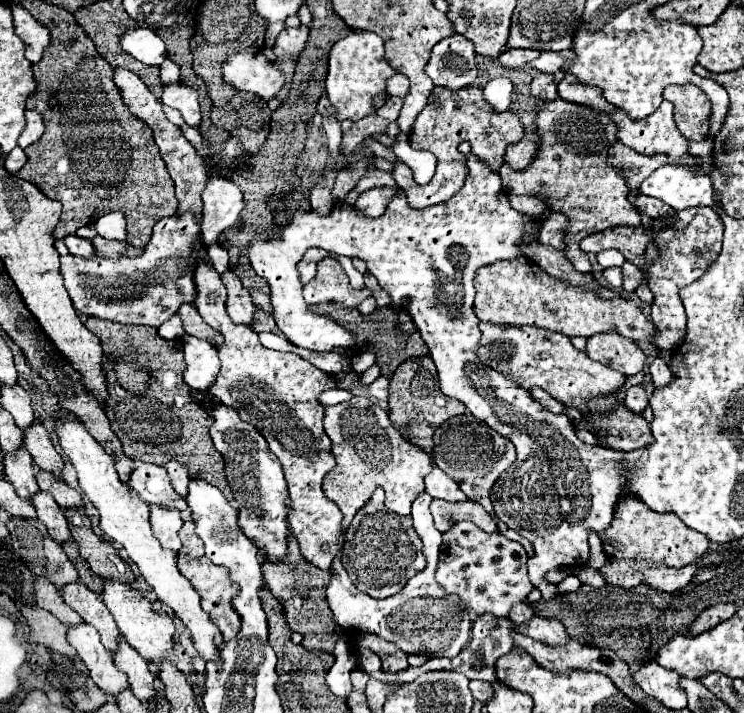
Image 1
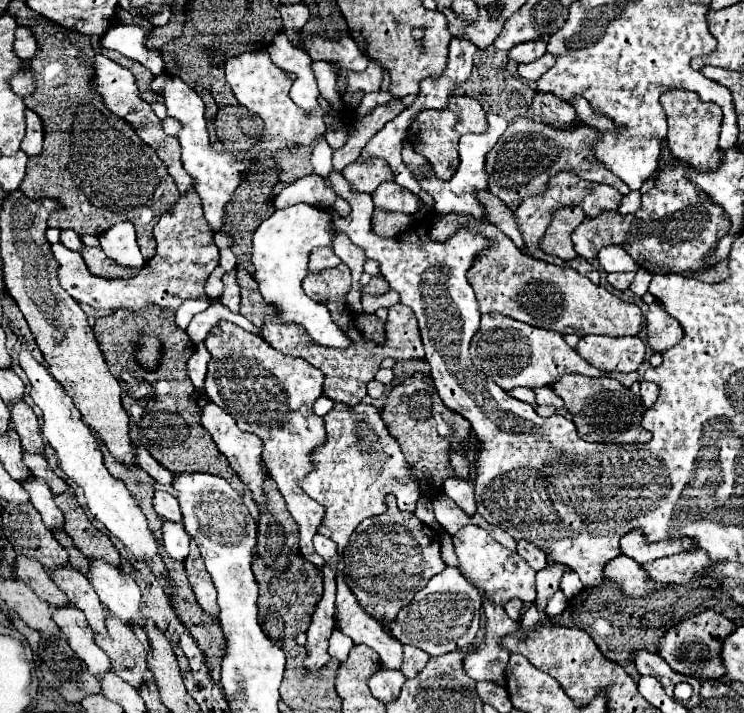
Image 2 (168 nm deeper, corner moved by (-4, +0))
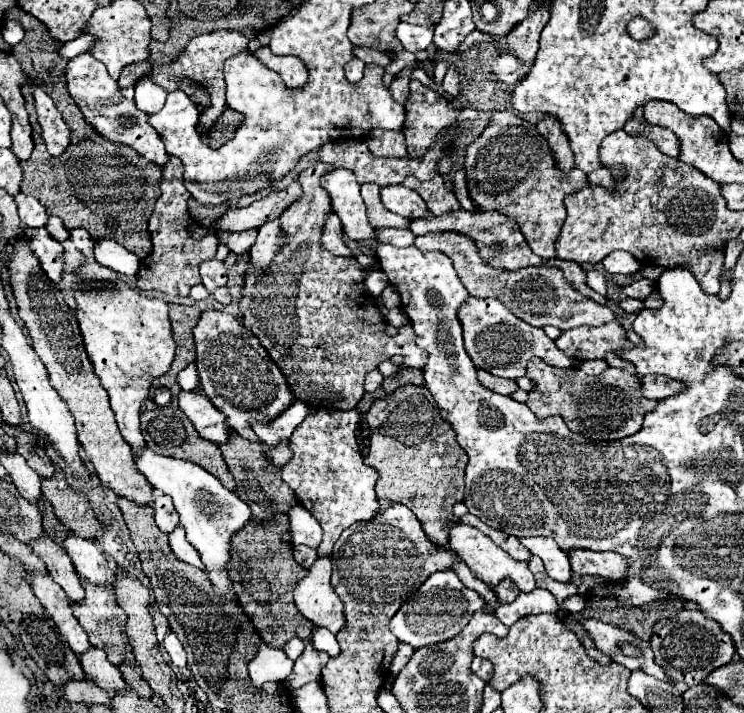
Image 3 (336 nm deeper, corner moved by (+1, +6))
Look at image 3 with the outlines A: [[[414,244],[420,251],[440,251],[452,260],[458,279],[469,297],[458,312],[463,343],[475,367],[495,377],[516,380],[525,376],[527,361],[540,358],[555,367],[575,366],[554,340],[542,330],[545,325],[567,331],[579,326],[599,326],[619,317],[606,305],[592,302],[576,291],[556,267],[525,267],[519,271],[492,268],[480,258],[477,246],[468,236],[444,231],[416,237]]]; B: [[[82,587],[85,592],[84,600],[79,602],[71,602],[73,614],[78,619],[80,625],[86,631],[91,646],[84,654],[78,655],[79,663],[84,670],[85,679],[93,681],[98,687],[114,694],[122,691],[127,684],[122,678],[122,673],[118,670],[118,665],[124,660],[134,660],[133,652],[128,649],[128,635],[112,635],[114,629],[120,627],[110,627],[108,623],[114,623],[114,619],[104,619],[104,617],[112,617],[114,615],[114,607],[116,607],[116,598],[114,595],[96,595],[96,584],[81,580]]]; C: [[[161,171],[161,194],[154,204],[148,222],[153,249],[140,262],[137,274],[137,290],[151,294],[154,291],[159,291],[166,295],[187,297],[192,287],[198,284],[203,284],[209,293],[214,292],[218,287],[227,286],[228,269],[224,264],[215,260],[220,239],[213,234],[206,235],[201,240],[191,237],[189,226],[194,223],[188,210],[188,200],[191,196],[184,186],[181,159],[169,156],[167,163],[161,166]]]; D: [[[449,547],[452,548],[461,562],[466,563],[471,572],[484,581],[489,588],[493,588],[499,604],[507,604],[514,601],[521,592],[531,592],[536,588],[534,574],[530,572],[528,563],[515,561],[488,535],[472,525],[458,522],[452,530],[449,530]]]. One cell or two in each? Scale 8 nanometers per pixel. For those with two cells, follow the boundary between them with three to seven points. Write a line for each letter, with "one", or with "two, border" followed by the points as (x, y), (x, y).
A: two, border (469, 296), (496, 298), (518, 317), (541, 328)
B: two, border (91, 646), (93, 645), (100, 649), (117, 666)
C: two, border (214, 260), (205, 259), (198, 266), (201, 283)
D: two, border (492, 587), (502, 578), (508, 577), (521, 591)

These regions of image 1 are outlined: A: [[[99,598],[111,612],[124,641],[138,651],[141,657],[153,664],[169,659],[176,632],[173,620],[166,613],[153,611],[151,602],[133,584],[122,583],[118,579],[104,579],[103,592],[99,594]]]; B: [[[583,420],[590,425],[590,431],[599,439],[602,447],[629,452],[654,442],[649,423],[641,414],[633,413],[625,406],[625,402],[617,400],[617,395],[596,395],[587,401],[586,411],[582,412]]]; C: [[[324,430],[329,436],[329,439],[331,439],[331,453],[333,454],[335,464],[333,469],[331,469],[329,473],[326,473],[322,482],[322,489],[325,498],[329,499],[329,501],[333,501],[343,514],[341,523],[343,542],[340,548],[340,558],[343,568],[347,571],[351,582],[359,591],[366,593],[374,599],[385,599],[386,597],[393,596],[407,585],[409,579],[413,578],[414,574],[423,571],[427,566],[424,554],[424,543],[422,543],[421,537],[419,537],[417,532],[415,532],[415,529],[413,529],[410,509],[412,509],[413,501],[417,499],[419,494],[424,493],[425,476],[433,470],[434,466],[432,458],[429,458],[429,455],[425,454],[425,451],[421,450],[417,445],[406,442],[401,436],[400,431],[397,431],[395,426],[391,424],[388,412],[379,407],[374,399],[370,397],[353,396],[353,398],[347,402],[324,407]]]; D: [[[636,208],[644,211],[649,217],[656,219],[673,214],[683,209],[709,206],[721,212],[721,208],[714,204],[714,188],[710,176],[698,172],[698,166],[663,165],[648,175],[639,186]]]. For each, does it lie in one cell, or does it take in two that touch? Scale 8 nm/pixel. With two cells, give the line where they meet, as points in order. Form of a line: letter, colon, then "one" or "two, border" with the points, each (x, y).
A: one
B: one
C: two, border (409, 516), (390, 511), (384, 503), (383, 490), (377, 487), (350, 521), (343, 535)
D: two, border (640, 193), (642, 192), (647, 196), (660, 199), (674, 210)

